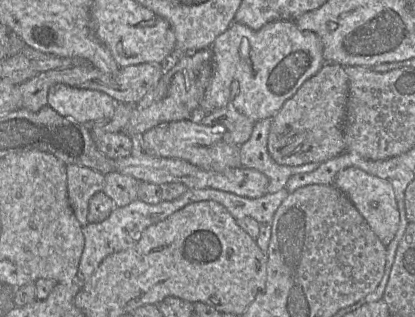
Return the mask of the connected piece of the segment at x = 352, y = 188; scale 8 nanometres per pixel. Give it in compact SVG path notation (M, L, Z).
M347 167L337 173L334 185L349 197L383 245L388 246L399 227L399 212L392 184L357 167Z

